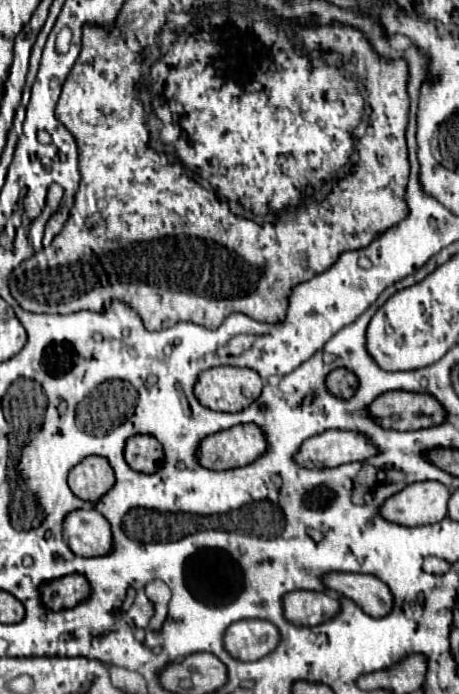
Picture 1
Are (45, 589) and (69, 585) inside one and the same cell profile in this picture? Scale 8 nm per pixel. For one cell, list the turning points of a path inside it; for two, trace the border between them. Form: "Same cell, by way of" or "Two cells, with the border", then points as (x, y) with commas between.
Same cell, by way of (57, 585)

